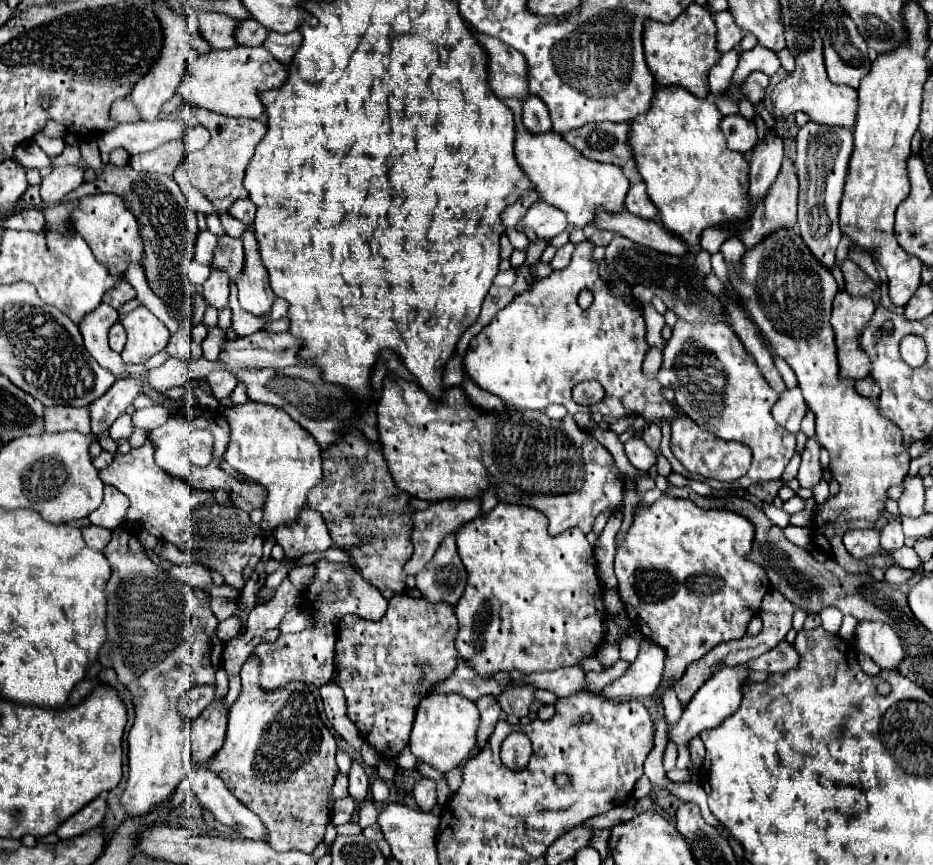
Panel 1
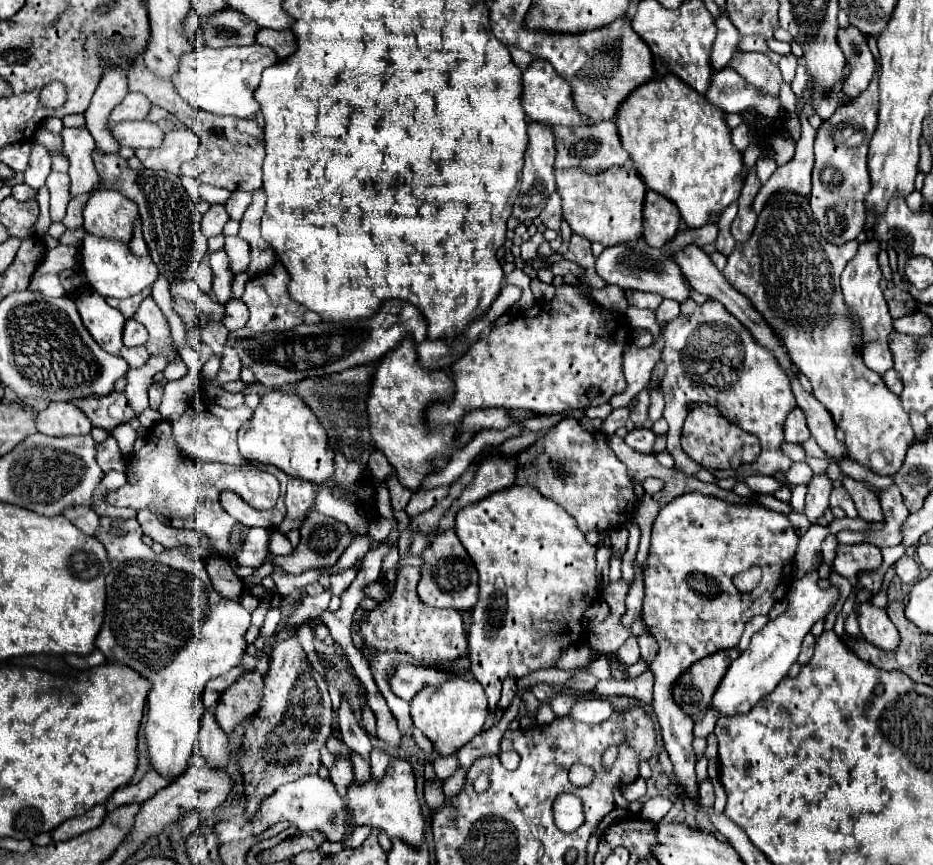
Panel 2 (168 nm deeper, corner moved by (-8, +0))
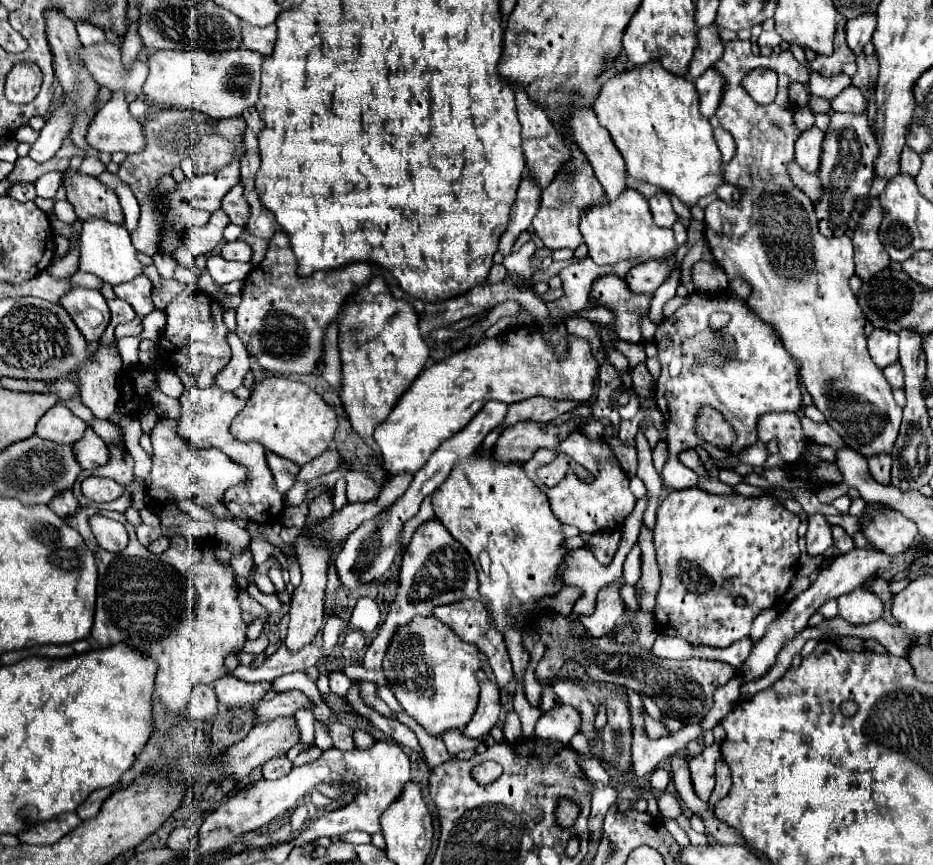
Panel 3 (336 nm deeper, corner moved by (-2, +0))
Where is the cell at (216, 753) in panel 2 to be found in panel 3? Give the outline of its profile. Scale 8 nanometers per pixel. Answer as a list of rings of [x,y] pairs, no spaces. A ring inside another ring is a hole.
[[[194,687],[188,707],[188,717],[194,721],[210,721],[218,713],[214,687]]]

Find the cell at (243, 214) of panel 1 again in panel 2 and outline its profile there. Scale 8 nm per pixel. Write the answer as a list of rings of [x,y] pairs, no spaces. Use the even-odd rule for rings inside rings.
[[[234,191],[230,195],[230,199],[226,201],[226,211],[228,211],[230,219],[240,221],[248,205],[250,205],[250,193],[246,193],[246,191]]]

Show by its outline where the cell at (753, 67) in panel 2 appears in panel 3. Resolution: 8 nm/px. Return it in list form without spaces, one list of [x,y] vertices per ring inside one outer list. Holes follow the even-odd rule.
[[[750,41],[724,43],[724,55],[714,65],[714,69],[720,71],[726,79],[724,99],[716,111],[716,117],[720,119],[722,127],[728,133],[732,133],[736,141],[736,155],[728,165],[724,165],[724,179],[734,187],[742,187],[744,195],[736,205],[726,205],[724,201],[718,199],[706,207],[704,237],[710,245],[710,251],[716,263],[724,269],[728,283],[732,283],[734,279],[742,279],[750,285],[752,291],[744,299],[746,305],[762,321],[772,323],[774,331],[784,343],[784,349],[800,365],[802,385],[808,389],[808,393],[814,399],[814,405],[826,415],[828,425],[842,437],[842,441],[852,449],[860,451],[868,459],[876,455],[890,455],[900,431],[902,409],[896,405],[892,389],[888,387],[888,381],[882,375],[882,369],[872,363],[866,349],[866,335],[864,335],[866,315],[858,311],[858,301],[848,287],[848,281],[854,275],[852,239],[848,237],[826,239],[824,235],[820,235],[812,201],[792,183],[792,179],[786,173],[786,165],[794,159],[794,141],[800,135],[800,131],[792,123],[794,105],[788,99],[786,87],[792,81],[808,83],[808,69],[794,59],[792,51],[756,55],[752,51]],[[756,67],[770,67],[778,73],[778,95],[770,105],[758,105],[742,87],[742,79]]]

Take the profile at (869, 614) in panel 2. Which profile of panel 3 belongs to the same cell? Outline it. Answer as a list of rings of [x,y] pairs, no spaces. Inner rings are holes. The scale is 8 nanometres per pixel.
[[[856,589],[848,595],[842,595],[838,599],[838,607],[838,615],[852,625],[868,625],[872,621],[882,619],[884,613],[884,603],[872,591],[866,589]]]

